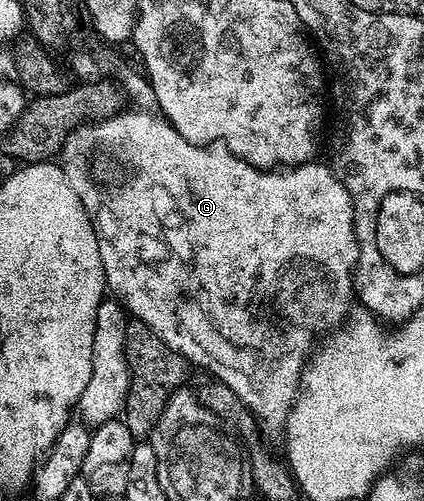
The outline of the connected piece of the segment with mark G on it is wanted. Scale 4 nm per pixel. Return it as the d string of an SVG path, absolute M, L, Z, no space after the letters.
M122 112L102 122L78 126L69 133L59 155L62 172L67 176L71 188L75 188L83 208L93 221L93 231L99 240L99 260L103 260L106 287L136 321L147 324L147 328L158 334L175 353L182 354L186 362L194 367L202 366L203 369L210 370L216 381L231 388L246 408L262 421L264 419L277 428L284 427L288 409L299 389L312 330L324 318L339 313L349 294L351 298L354 293L353 267L359 247L353 232L353 201L332 169L325 164L320 166L317 160L304 162L302 166L285 168L280 172L258 170L245 159L236 158L229 150L214 148L212 145L196 146L183 140L177 129L156 113L129 113Z

